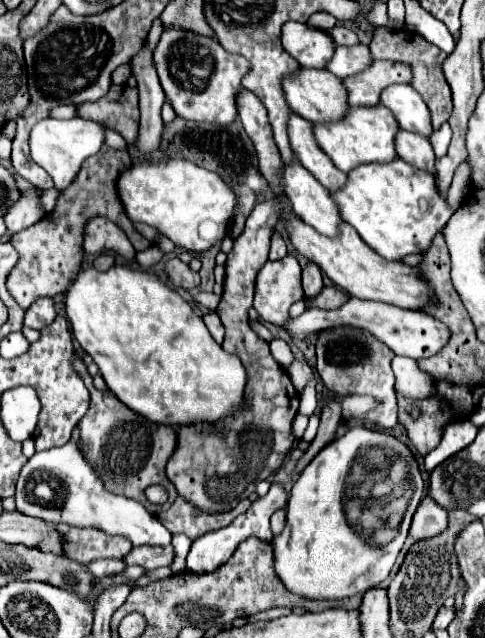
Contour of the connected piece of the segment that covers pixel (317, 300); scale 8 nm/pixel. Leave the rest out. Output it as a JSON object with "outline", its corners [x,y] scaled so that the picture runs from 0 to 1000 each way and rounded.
{"outline":[[[668,450],[652,466],[631,466],[631,475],[656,484],[697,484],[701,478],[709,478],[709,472],[718,472],[718,462],[709,462],[693,450]]]}

